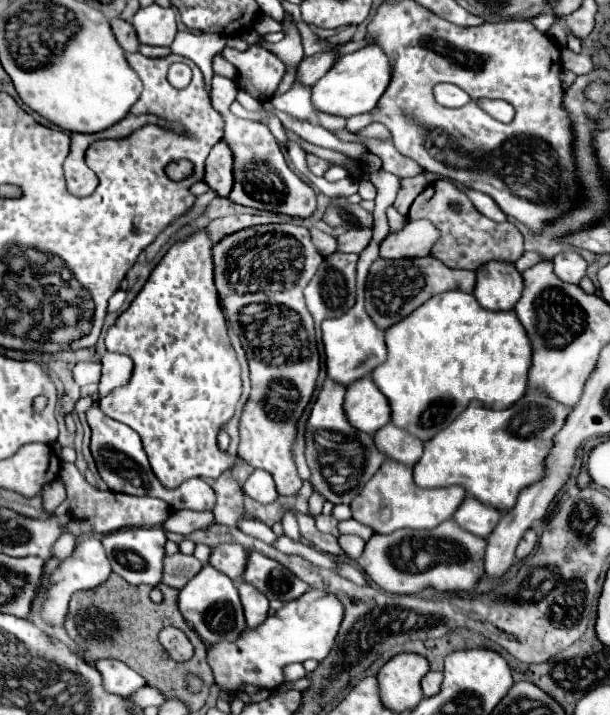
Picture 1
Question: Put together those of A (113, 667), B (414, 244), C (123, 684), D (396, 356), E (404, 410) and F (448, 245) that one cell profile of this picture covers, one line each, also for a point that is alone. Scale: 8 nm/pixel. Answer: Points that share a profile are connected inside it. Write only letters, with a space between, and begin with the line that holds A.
A C
B
D E
F

